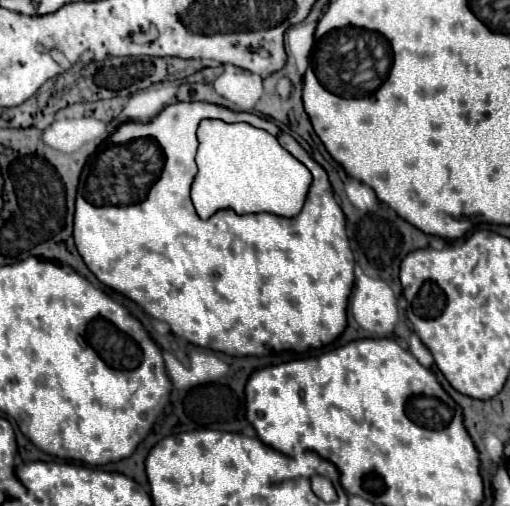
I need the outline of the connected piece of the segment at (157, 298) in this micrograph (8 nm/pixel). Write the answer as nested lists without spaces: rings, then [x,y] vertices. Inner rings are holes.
[[[197,101],[197,103],[173,103],[173,105],[165,107],[149,123],[137,123],[137,121],[121,123],[117,127],[115,135],[107,137],[97,147],[97,151],[87,159],[87,163],[83,167],[79,189],[77,189],[77,201],[75,201],[75,231],[73,231],[73,237],[75,237],[77,251],[83,257],[85,265],[91,269],[91,273],[101,283],[105,283],[107,287],[123,293],[131,301],[135,301],[151,317],[155,317],[159,321],[165,321],[175,335],[185,337],[189,343],[205,347],[205,349],[211,349],[211,351],[221,351],[221,353],[227,353],[227,355],[267,355],[271,351],[283,351],[283,349],[305,351],[305,349],[311,349],[311,347],[321,347],[321,345],[331,343],[333,339],[337,339],[341,335],[341,331],[347,325],[345,309],[347,309],[347,297],[349,297],[353,281],[355,281],[355,275],[353,275],[355,261],[353,261],[353,253],[349,249],[349,241],[347,241],[347,233],[345,233],[345,215],[343,215],[341,207],[337,205],[337,201],[333,197],[327,173],[325,173],[325,169],[321,165],[317,165],[305,153],[305,149],[291,135],[281,133],[281,129],[275,123],[271,123],[265,117],[259,117],[255,113],[235,113],[235,111],[227,109],[227,107],[219,107],[219,105],[213,105],[213,103]],[[203,119],[219,119],[219,121],[225,121],[225,123],[249,123],[253,127],[265,129],[267,133],[271,133],[275,137],[281,137],[283,139],[281,141],[283,147],[289,149],[289,153],[295,159],[299,159],[313,175],[313,181],[311,181],[311,187],[309,187],[309,193],[307,193],[307,199],[305,199],[305,205],[303,205],[301,213],[297,217],[287,219],[287,217],[277,217],[277,215],[271,215],[271,213],[237,215],[233,211],[219,211],[213,217],[203,221],[195,213],[193,203],[189,199],[189,187],[191,187],[191,181],[193,181],[193,177],[197,173],[197,165],[195,165],[195,153],[197,153],[197,147],[199,147],[197,127],[199,127],[199,123]]]

